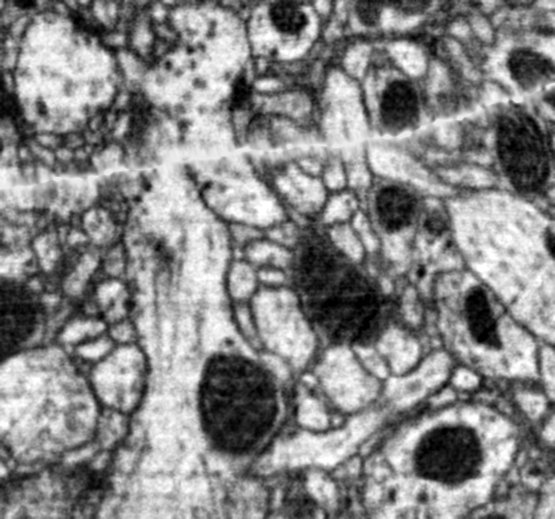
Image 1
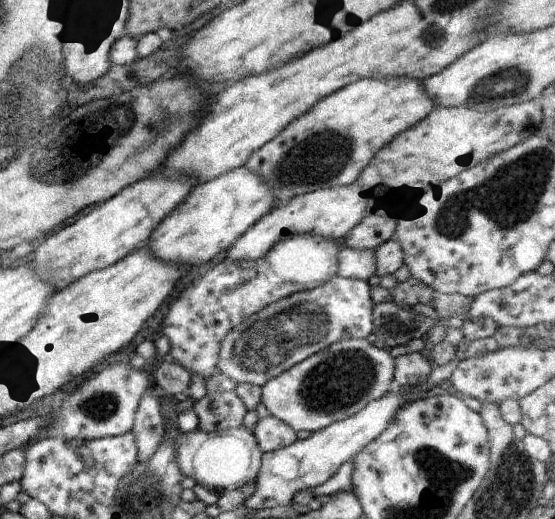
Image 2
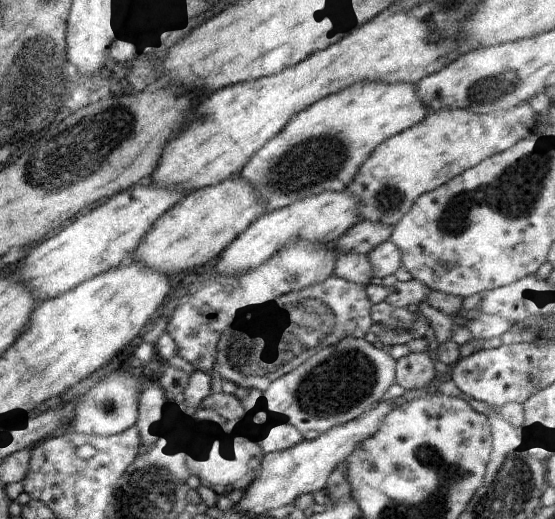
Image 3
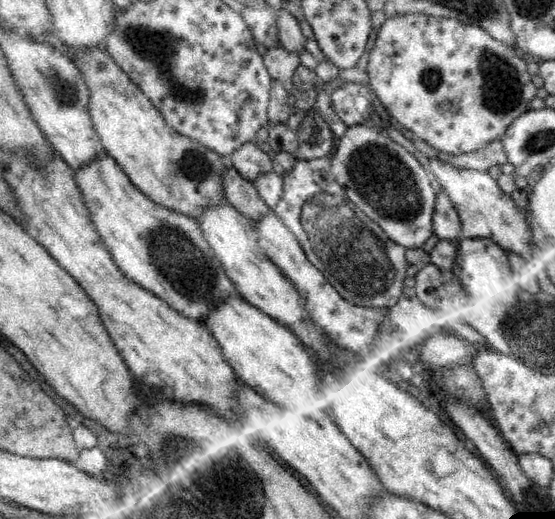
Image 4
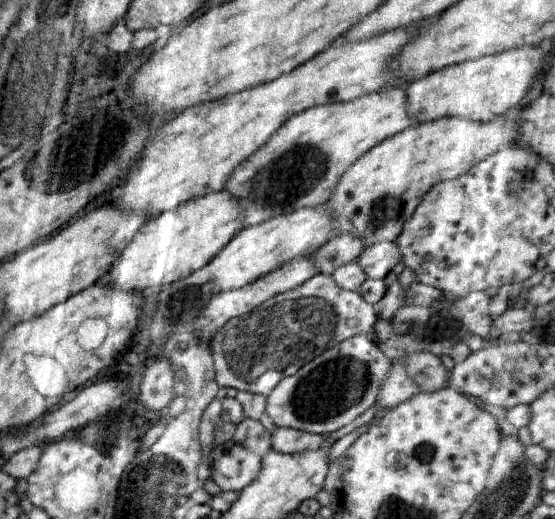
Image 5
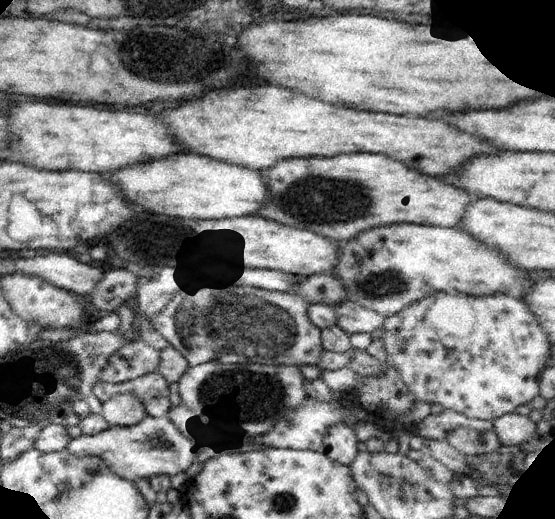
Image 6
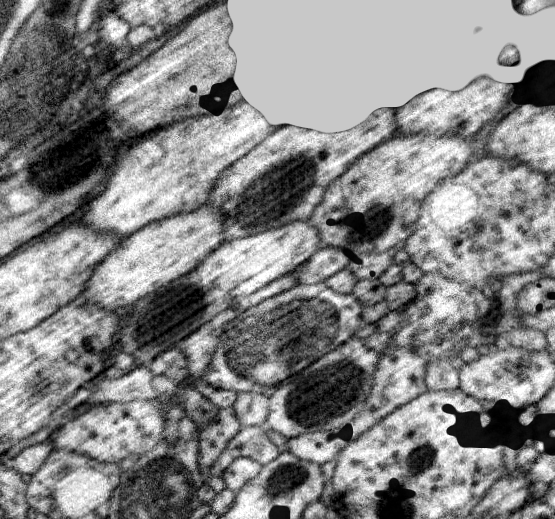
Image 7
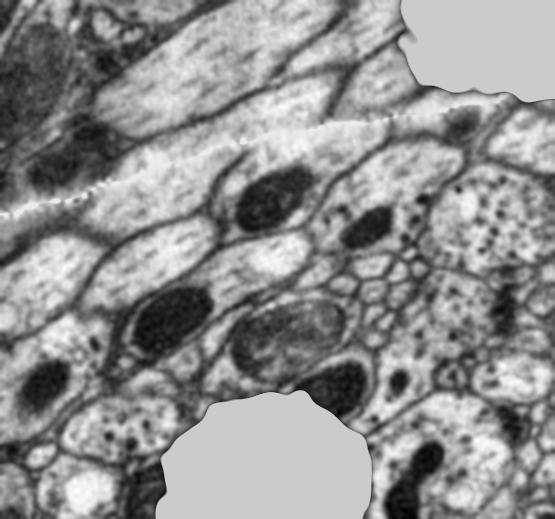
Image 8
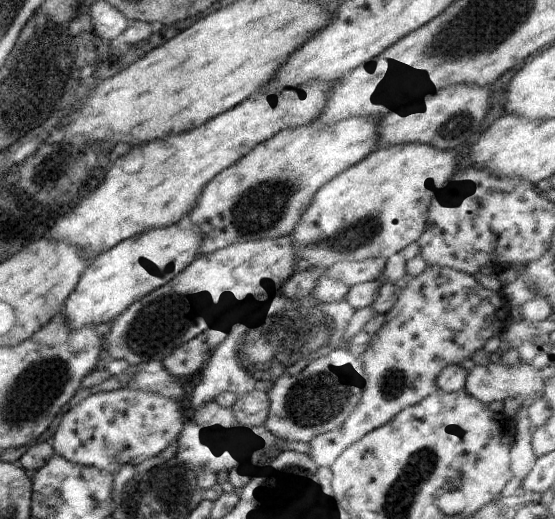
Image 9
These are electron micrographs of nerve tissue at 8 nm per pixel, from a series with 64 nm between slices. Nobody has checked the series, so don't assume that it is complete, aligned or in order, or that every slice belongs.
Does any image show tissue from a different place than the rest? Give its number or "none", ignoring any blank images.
1

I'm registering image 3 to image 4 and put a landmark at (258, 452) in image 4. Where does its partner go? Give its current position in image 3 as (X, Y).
(90, 195)

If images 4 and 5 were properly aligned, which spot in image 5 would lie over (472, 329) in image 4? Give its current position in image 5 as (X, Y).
(166, 430)

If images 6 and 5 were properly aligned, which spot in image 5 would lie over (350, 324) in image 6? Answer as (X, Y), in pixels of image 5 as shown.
(374, 270)

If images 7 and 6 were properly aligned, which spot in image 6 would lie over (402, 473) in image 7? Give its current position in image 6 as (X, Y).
(255, 506)

